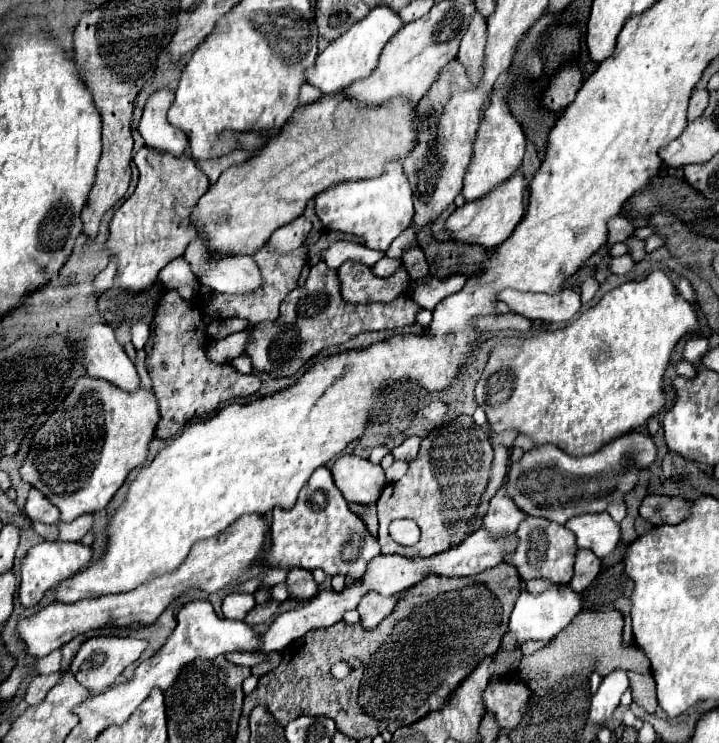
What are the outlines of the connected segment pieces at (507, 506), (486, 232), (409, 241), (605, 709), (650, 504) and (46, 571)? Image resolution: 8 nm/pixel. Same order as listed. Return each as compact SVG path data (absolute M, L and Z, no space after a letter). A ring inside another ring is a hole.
M501 487L501 491L497 491L497 495L493 497L493 503L489 505L487 515L483 517L483 529L493 537L503 537L517 531L521 519L525 517L527 515L523 515L515 507L515 503L505 497L505 489Z
M519 167L519 171L515 171L511 175L511 179L503 181L493 191L489 191L481 199L469 201L463 207L459 207L447 219L447 229L451 231L453 239L457 239L461 243L477 243L487 249L499 247L503 241L507 241L511 237L511 233L515 231L515 227L521 223L521 219L525 215L523 197L525 197L525 177L523 177L523 167Z
M405 229L395 241L393 241L393 247L389 247L389 251L385 251L387 257L395 257L395 259L401 259L405 251L413 249L413 247L419 247L419 239L417 239L417 233L413 229Z
M613 671L613 673L609 673L603 679L599 691L591 699L589 721L597 723L597 725L603 725L613 715L613 711L617 709L619 699L621 699L621 695L625 693L627 687L629 687L629 679L627 679L625 671Z
M649 495L643 499L639 507L639 515L653 525L677 525L687 519L691 513L691 501L685 497L669 497L669 495Z
M43 541L43 543L31 547L19 563L19 601L21 601L21 605L25 605L25 607L37 605L47 589L53 589L61 579L73 577L83 567L87 567L91 555L93 555L91 549L81 545L81 543L49 543L49 541Z

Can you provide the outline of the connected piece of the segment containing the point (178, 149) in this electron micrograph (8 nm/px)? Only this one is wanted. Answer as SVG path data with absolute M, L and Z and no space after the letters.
M159 89L157 93L153 93L145 105L139 133L149 149L181 157L189 147L189 139L177 127L165 123L167 119L165 103L171 103L171 101L173 101L171 89Z

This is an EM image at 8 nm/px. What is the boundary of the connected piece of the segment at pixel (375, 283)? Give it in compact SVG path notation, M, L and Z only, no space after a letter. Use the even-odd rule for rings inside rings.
M345 261L337 269L337 273L343 287L343 297L353 303L389 303L393 301L393 297L397 297L409 287L409 275L403 265L401 273L393 273L391 277L377 277L367 265L357 261Z

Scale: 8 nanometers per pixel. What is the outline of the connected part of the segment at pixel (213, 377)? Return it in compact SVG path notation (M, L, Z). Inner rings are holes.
M305 243L287 255L269 249L267 245L257 249L253 253L253 259L261 271L261 285L247 295L227 295L213 291L209 297L197 295L195 299L185 301L177 291L167 291L161 297L153 319L155 343L149 355L149 375L161 409L161 421L155 431L157 439L169 439L177 435L187 421L207 417L229 399L249 397L259 391L261 379L255 373L243 375L237 369L233 369L231 363L215 363L207 357L207 347L211 343L207 327L213 321L229 317L243 317L251 326L265 320L275 321L279 315L281 301L297 285L297 279L305 265L305 255Z

